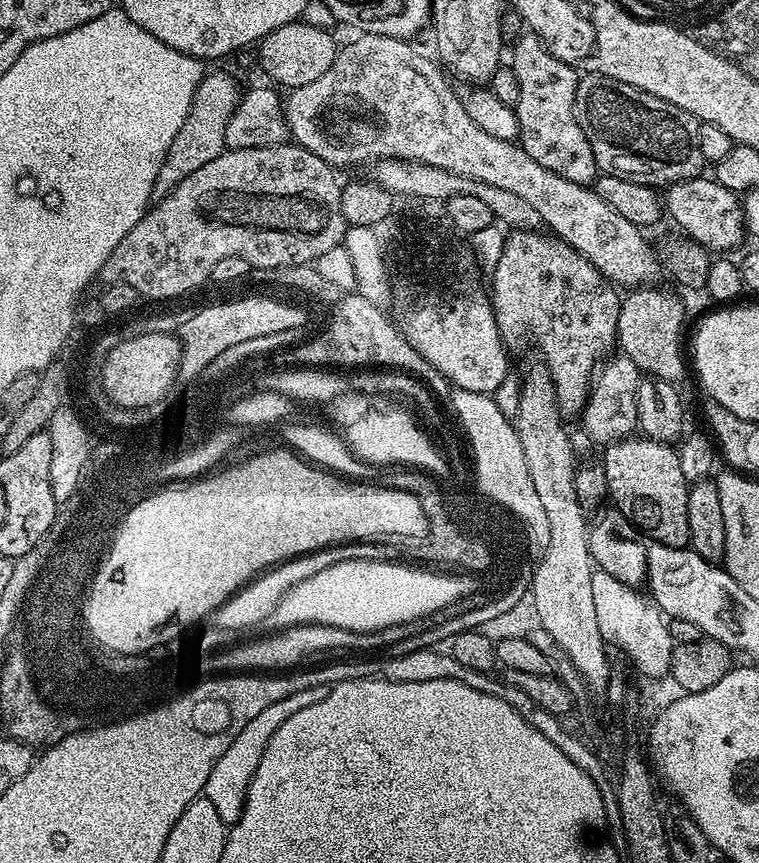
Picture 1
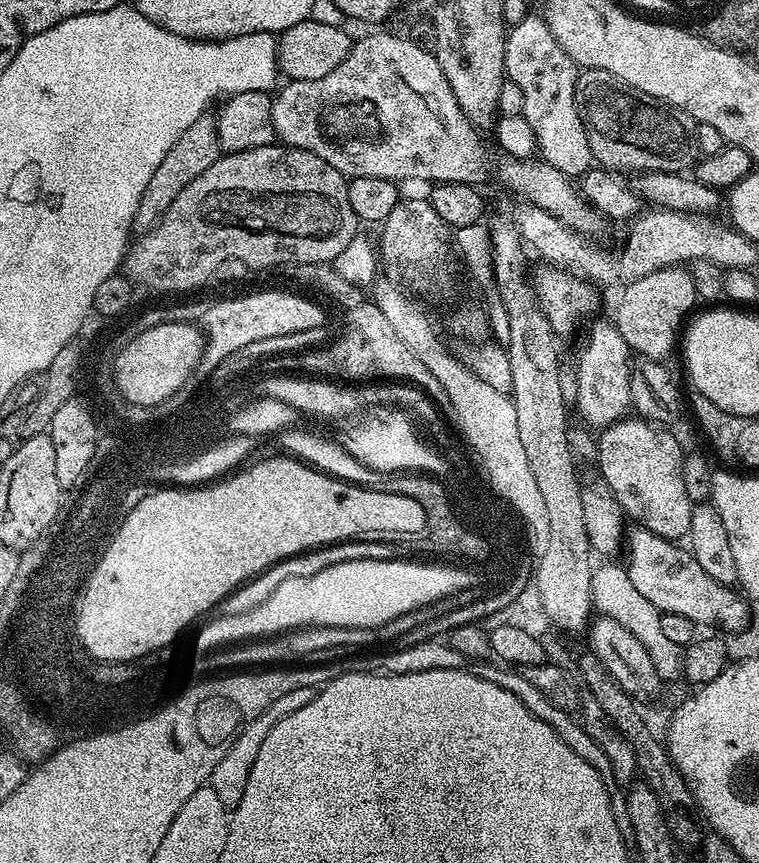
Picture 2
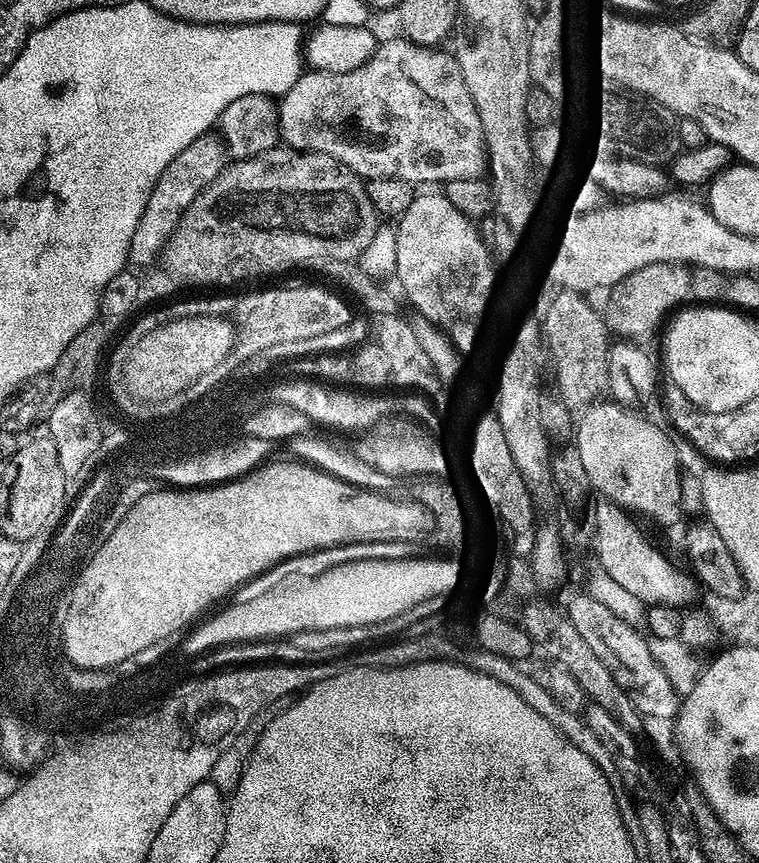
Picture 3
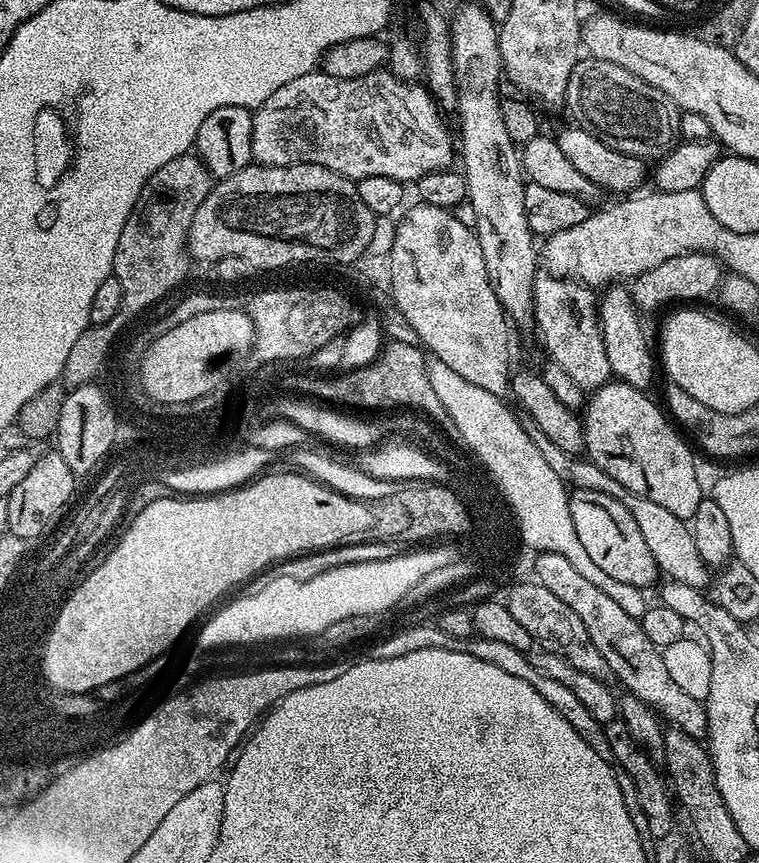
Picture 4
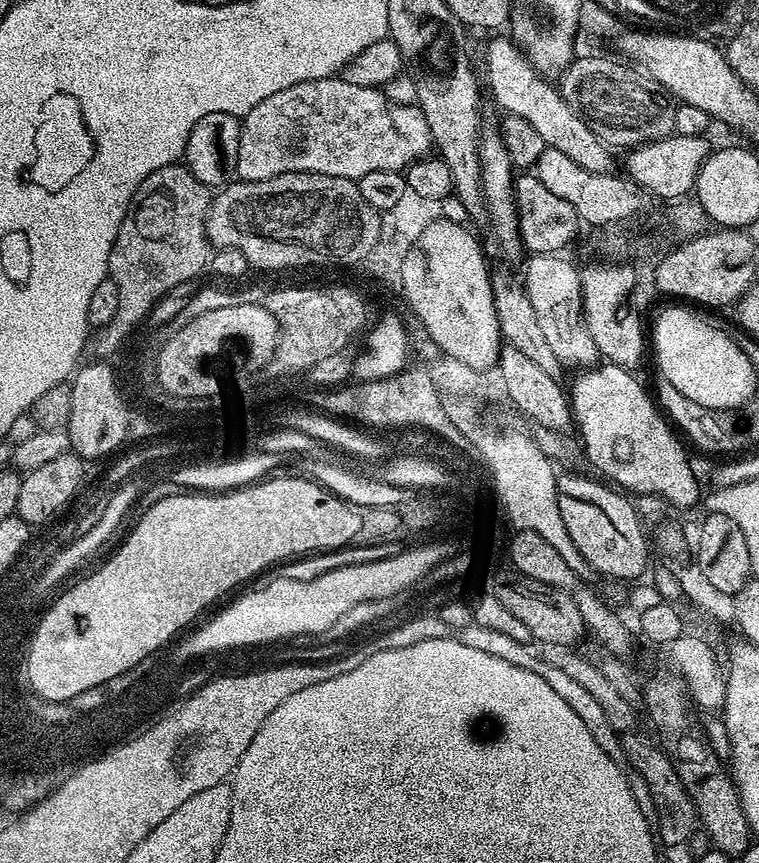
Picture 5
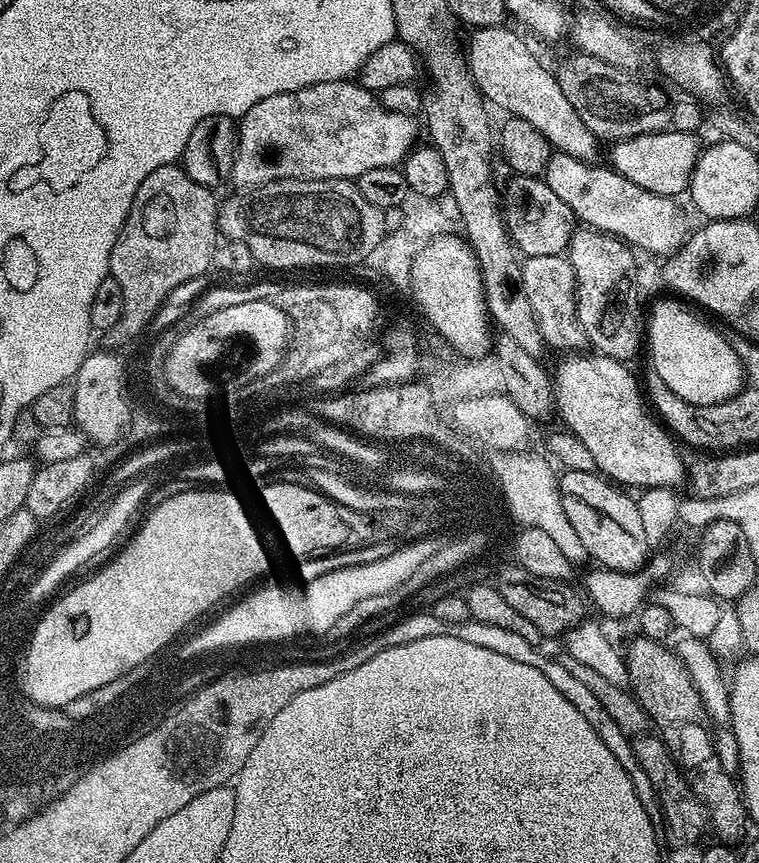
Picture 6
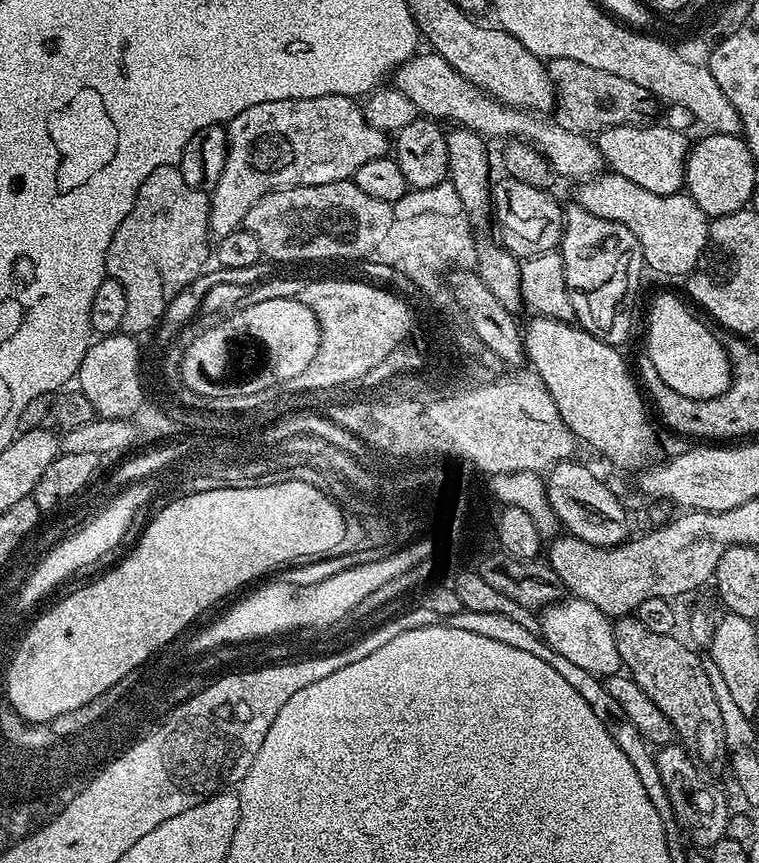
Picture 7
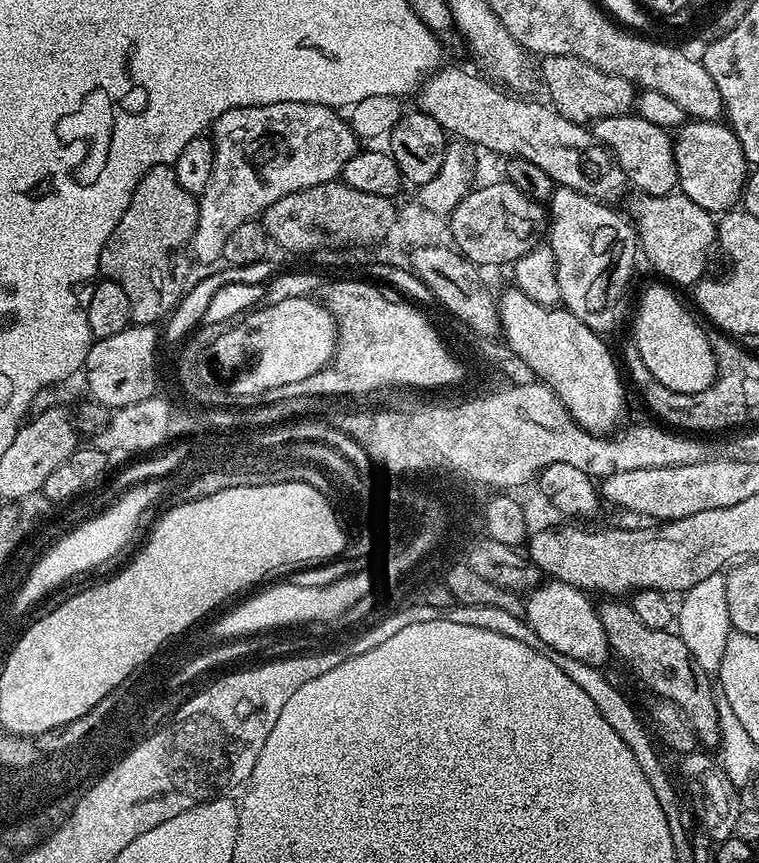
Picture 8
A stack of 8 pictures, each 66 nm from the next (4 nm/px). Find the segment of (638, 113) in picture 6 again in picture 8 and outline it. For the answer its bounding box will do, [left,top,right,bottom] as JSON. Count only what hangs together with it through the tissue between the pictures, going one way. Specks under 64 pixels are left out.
[538,56,638,126]

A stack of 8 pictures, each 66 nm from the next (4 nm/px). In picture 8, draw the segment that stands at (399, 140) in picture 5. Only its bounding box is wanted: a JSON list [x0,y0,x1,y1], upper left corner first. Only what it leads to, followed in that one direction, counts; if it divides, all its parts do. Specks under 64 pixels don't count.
[190,102,358,264]

